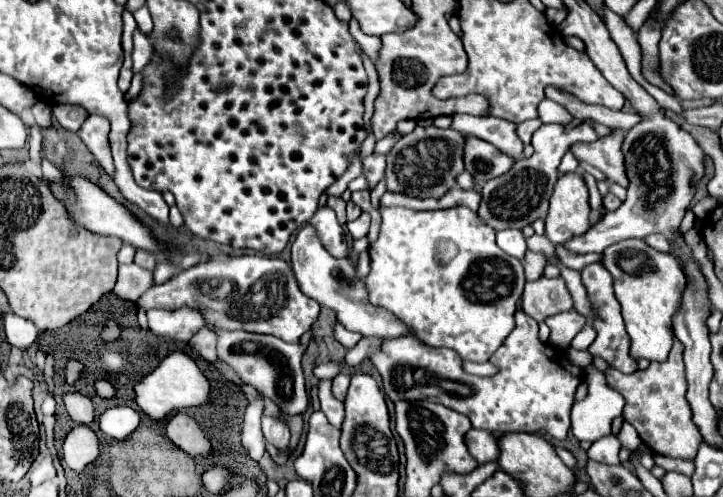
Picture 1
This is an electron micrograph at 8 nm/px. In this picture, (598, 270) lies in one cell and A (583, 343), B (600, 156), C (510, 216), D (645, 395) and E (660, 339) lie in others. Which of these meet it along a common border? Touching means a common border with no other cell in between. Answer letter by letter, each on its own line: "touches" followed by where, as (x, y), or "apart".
A: touches (596, 335)
B: apart
C: apart
D: touches (621, 371)
E: touches (620, 309)

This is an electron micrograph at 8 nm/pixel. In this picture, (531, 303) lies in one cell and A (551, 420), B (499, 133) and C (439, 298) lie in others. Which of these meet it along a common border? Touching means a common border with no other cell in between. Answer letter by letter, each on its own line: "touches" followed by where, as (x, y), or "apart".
A: touches (530, 316)
B: apart
C: touches (523, 289)

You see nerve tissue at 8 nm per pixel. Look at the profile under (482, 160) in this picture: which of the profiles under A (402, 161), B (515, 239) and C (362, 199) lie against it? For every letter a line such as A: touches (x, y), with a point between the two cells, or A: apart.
A: touches (463, 152)
B: apart
C: apart

